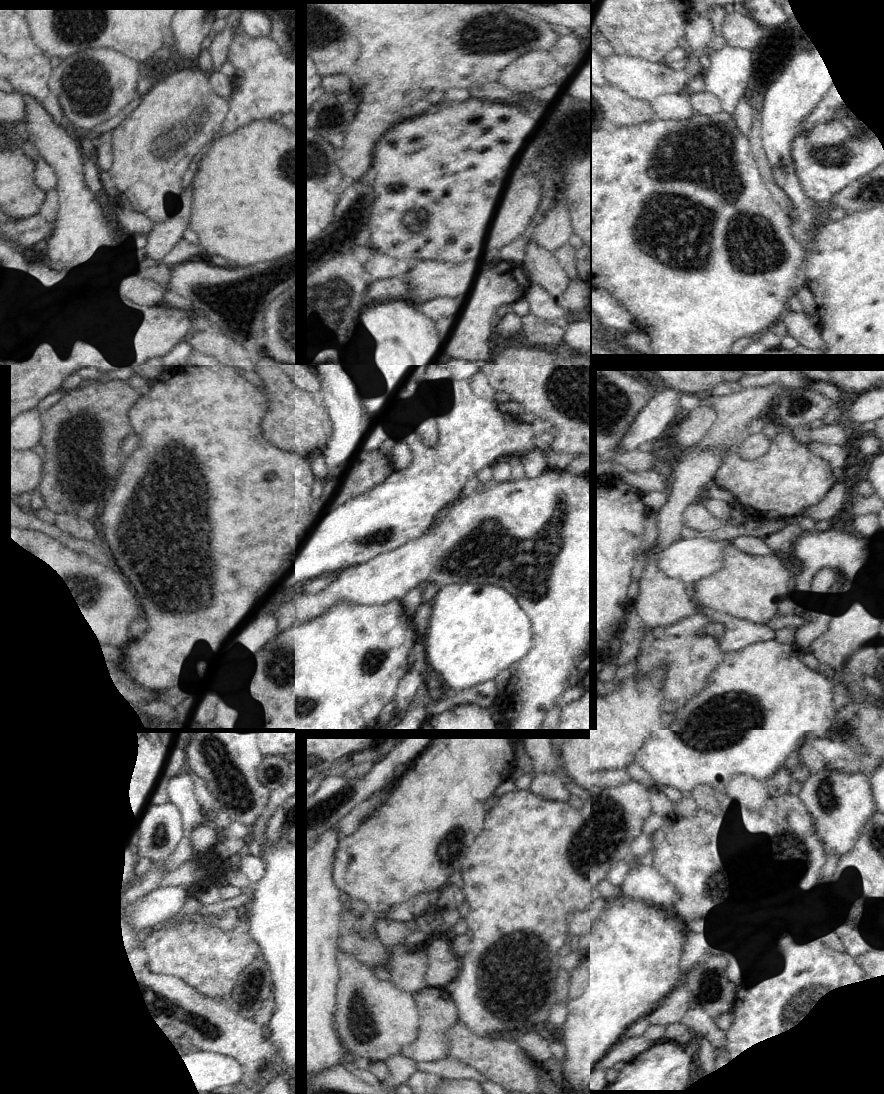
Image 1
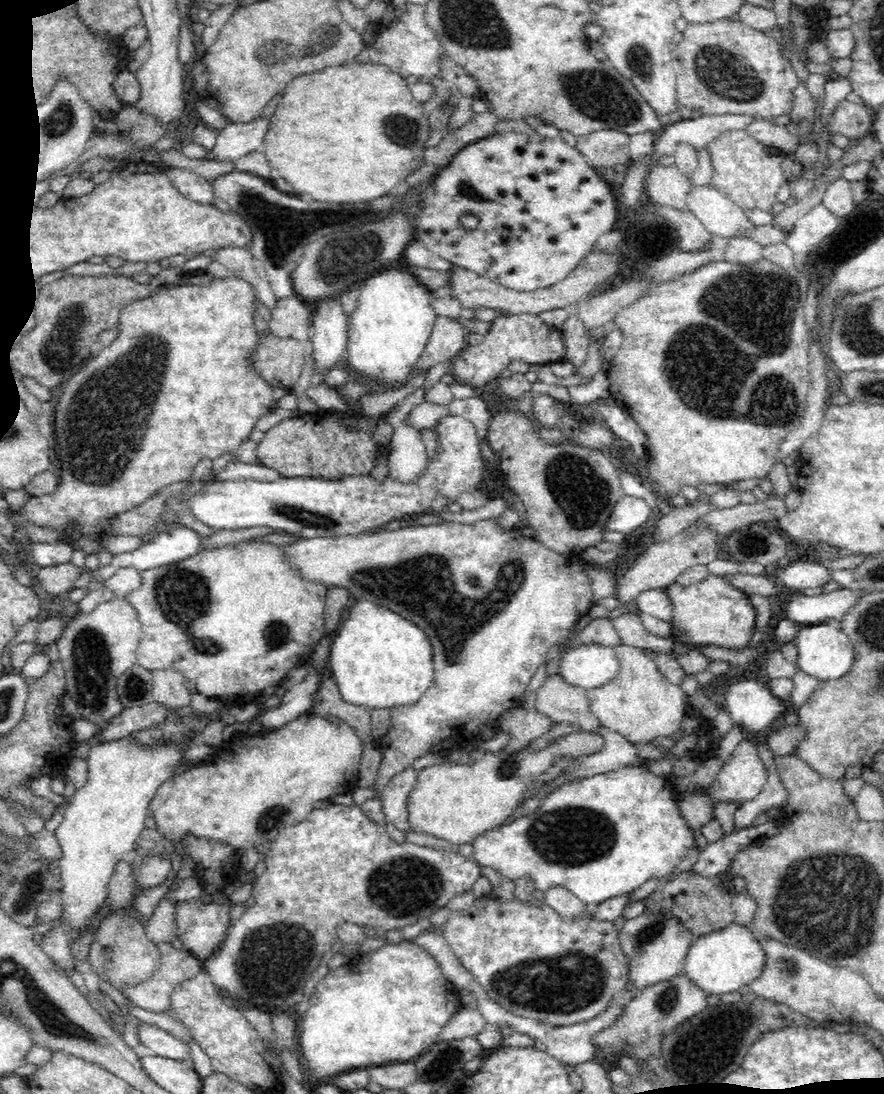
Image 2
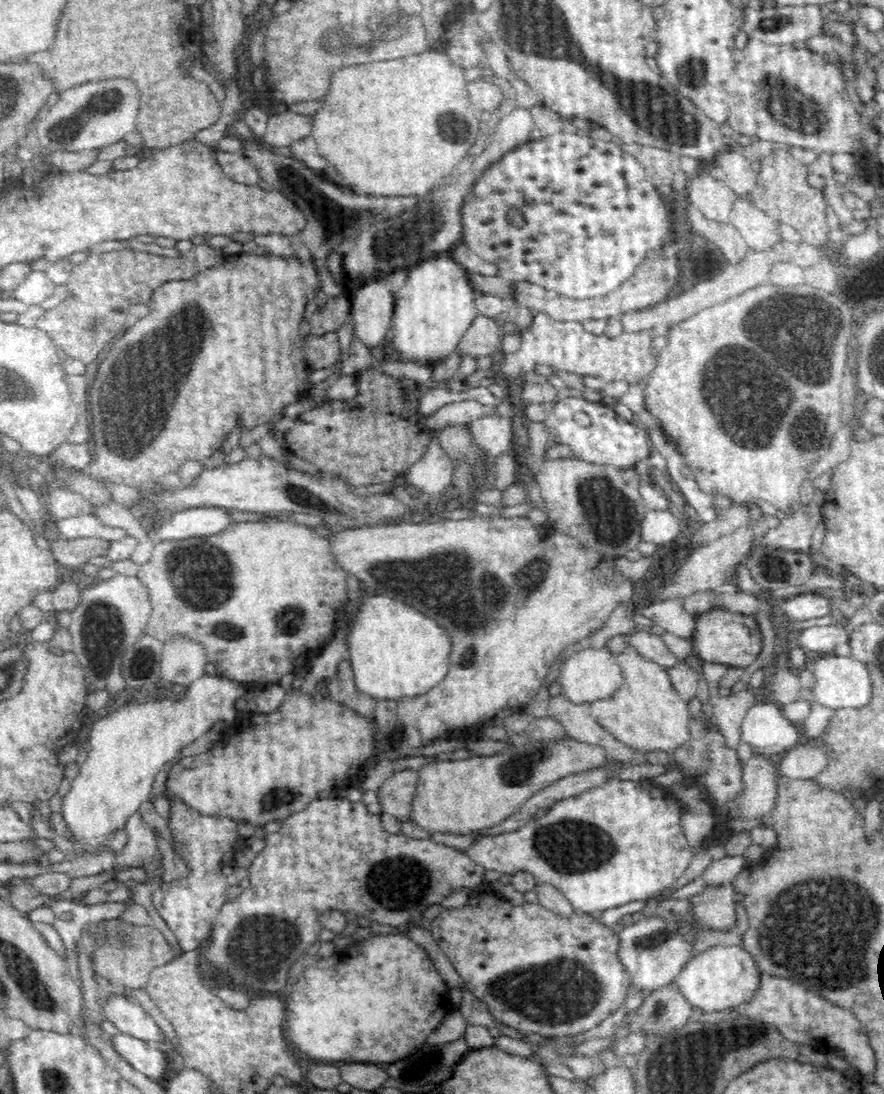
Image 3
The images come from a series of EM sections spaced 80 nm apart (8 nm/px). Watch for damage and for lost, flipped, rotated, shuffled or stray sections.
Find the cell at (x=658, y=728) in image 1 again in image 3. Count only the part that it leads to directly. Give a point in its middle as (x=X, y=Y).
(x=467, y=796)

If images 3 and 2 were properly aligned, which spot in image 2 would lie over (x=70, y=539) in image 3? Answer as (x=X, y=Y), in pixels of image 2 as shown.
(x=50, y=564)

